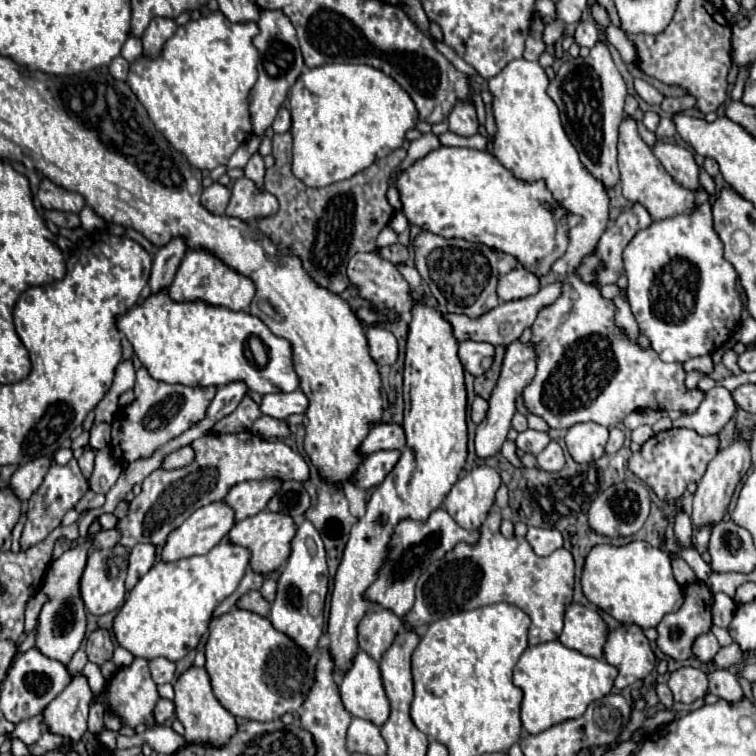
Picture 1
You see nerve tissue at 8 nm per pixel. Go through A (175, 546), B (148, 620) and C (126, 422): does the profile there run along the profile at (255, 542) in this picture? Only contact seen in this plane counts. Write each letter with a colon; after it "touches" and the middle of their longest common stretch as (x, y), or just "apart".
A: touches (230, 529)
B: touches (242, 547)
C: apart

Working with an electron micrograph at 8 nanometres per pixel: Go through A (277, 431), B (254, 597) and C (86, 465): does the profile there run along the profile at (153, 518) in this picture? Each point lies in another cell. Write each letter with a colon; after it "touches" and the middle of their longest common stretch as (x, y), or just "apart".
A: touches (259, 435)
B: apart
C: apart

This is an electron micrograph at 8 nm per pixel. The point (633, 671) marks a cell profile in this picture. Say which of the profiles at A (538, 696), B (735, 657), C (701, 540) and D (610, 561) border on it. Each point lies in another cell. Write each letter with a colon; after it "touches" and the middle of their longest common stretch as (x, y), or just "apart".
A: touches (610, 664)
B: apart
C: apart
D: touches (633, 623)

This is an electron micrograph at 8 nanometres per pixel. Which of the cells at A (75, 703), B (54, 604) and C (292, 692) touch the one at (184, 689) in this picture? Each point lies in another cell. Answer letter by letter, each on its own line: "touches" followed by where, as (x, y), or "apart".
A: apart
B: apart
C: touches (212, 691)

